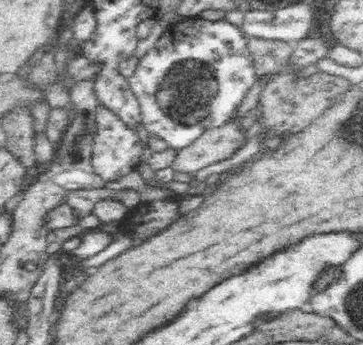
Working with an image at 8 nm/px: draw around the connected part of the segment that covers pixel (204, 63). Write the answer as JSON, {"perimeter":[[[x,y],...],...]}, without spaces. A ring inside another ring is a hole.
{"perimeter":[[[200,17],[184,18],[183,20],[172,24],[158,39],[154,47],[146,52],[143,57],[137,61],[135,72],[132,77],[127,79],[129,88],[134,94],[134,97],[139,103],[140,111],[142,112],[142,119],[144,127],[149,135],[162,139],[164,143],[172,148],[174,151],[184,149],[189,146],[195,139],[202,136],[204,132],[210,131],[211,128],[222,127],[228,120],[234,117],[234,112],[238,109],[242,99],[246,99],[246,95],[250,95],[250,88],[256,83],[256,74],[253,66],[253,58],[248,47],[249,39],[245,33],[227,20],[204,20]]]}

